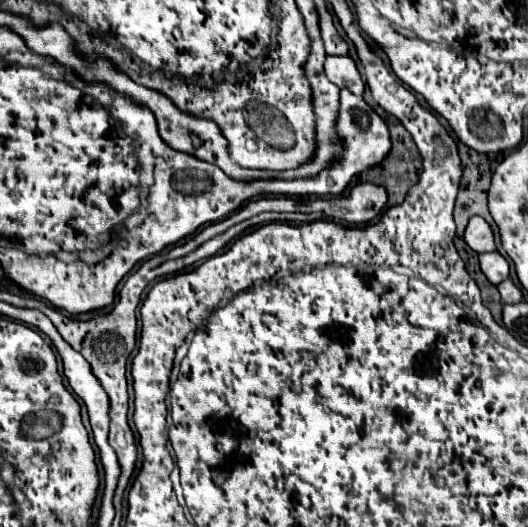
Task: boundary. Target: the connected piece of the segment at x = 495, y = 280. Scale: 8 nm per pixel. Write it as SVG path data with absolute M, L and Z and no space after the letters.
M497 251L481 253L479 255L479 267L493 285L499 285L501 281L505 281L509 277L509 263Z

